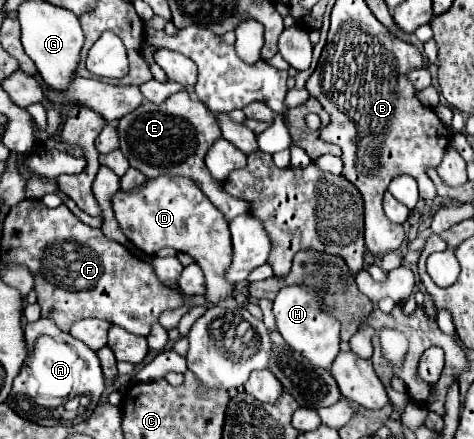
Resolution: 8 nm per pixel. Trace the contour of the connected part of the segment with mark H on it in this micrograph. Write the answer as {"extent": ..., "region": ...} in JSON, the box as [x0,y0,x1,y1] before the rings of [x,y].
{"extent":[274,286,340,368],"region":[[[286,286],[278,292],[274,300],[276,330],[282,338],[304,358],[308,358],[318,368],[330,368],[336,354],[340,352],[340,322],[326,312],[320,312],[318,296],[306,286]]]}

